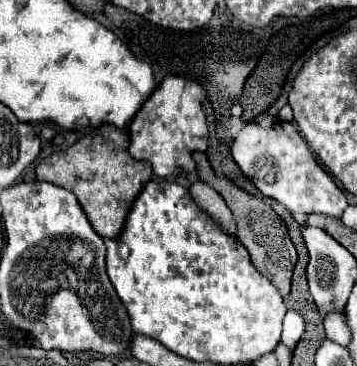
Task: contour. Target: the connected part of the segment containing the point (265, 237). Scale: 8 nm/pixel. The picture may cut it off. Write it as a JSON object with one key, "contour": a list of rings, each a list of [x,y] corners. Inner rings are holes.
{"contour":[[[200,152],[198,158],[194,158],[196,162],[196,170],[202,182],[206,182],[210,188],[214,188],[228,204],[228,208],[232,210],[236,224],[238,224],[238,232],[236,238],[240,240],[240,244],[244,244],[244,248],[250,254],[250,260],[254,264],[254,268],[266,276],[282,296],[286,296],[290,292],[290,278],[292,278],[292,270],[294,270],[294,254],[288,254],[288,228],[284,224],[284,220],[260,198],[246,194],[244,190],[240,190],[238,186],[234,186],[230,180],[226,178],[218,178],[214,176],[214,170],[208,164],[208,158],[204,152]],[[272,250],[274,250],[274,258],[272,258]]]}

